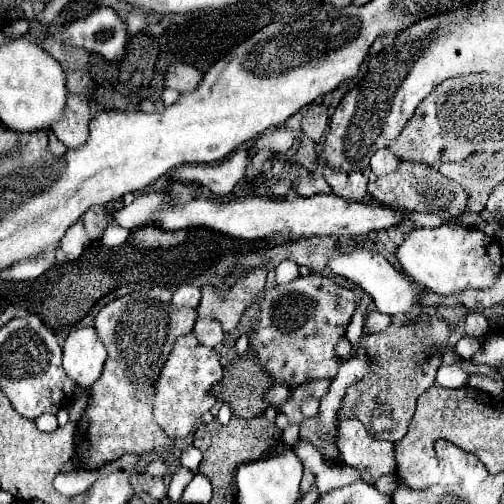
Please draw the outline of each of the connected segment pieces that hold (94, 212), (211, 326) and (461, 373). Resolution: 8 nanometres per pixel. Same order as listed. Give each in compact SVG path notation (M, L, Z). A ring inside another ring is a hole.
M92 207L82 215L84 229L92 239L98 239L98 235L104 231L108 219L108 211L104 207Z
M198 319L194 325L194 335L202 345L210 349L216 349L224 343L222 325L216 319Z
M452 363L452 365L442 365L436 373L436 383L440 387L448 387L448 389L458 389L464 387L468 383L468 375L460 363Z

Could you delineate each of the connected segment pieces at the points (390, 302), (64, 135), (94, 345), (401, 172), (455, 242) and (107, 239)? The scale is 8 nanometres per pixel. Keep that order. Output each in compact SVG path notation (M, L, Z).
M356 249L352 253L344 253L344 255L338 255L338 257L330 259L328 267L332 269L334 275L346 277L348 281L362 287L374 299L376 309L380 313L404 315L404 313L410 313L410 309L418 303L418 291L416 291L414 283L406 275L402 275L398 269L394 269L394 265L390 265L386 261L386 257L382 253L378 253L378 251Z
M68 95L68 107L58 123L54 123L54 135L68 147L82 147L88 139L88 123L90 123L90 107L86 99L78 95Z
M94 327L72 329L64 341L64 371L80 387L88 389L100 377L106 349Z
M402 161L394 173L386 177L378 177L376 181L370 181L368 193L380 203L384 203L386 207L402 209L402 211L460 215L466 211L466 203L468 203L468 193L464 191L464 187L460 187L460 183L446 179L434 167L416 163L416 161Z
M414 229L406 235L398 247L398 261L404 273L418 285L440 293L456 295L464 289L486 289L492 287L502 271L502 251L496 239L478 229L460 231L426 231Z
M110 219L110 221L108 221L108 227L106 227L106 231L104 231L102 243L104 243L106 247L120 247L120 245L128 239L128 235L130 235L128 229L120 227L114 219Z

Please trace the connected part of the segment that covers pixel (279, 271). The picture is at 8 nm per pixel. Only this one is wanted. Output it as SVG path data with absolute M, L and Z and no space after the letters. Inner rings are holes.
M286 259L276 267L276 283L288 283L296 277L298 277L298 265L294 261Z

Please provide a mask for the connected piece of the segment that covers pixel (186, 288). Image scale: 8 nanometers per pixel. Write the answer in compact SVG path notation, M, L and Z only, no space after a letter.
M180 285L180 287L174 291L172 303L174 303L176 307L196 309L198 303L200 303L200 289L194 287L194 285Z

